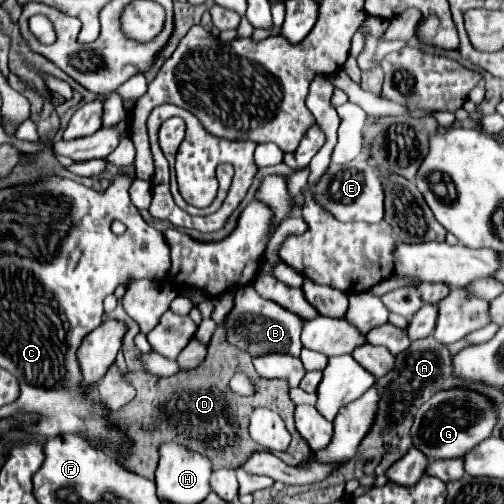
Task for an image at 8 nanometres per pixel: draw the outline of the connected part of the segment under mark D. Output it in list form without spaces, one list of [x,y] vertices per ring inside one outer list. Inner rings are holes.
[[[223,326],[215,330],[207,348],[207,358],[203,360],[203,364],[199,364],[199,368],[187,372],[181,370],[169,378],[157,378],[147,372],[127,372],[125,380],[135,386],[137,396],[121,410],[109,410],[107,422],[119,424],[119,428],[123,428],[123,432],[127,432],[131,440],[135,440],[135,452],[131,452],[131,464],[127,464],[127,470],[149,480],[153,480],[153,472],[157,468],[159,446],[161,442],[169,440],[207,456],[213,470],[239,468],[239,464],[243,464],[253,452],[259,450],[259,446],[251,440],[247,432],[249,414],[259,406],[277,412],[283,418],[287,430],[291,432],[289,448],[277,454],[285,464],[295,466],[307,458],[307,452],[311,452],[311,448],[307,448],[307,442],[299,436],[293,424],[295,404],[289,400],[287,394],[289,384],[285,380],[265,380],[255,376],[251,356],[227,344]],[[235,372],[243,372],[249,376],[255,386],[255,392],[251,396],[239,396],[229,388],[229,378]]]

